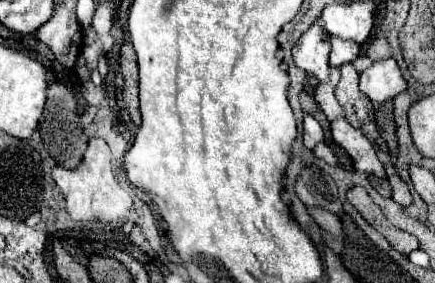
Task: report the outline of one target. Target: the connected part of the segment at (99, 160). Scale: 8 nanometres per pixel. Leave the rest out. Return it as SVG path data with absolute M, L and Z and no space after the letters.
M92 137L88 141L88 149L76 169L64 169L64 167L54 167L52 169L52 179L56 187L60 189L64 201L66 201L66 211L74 221L118 221L130 215L134 209L132 195L120 185L114 173L112 165L112 155L104 139Z

